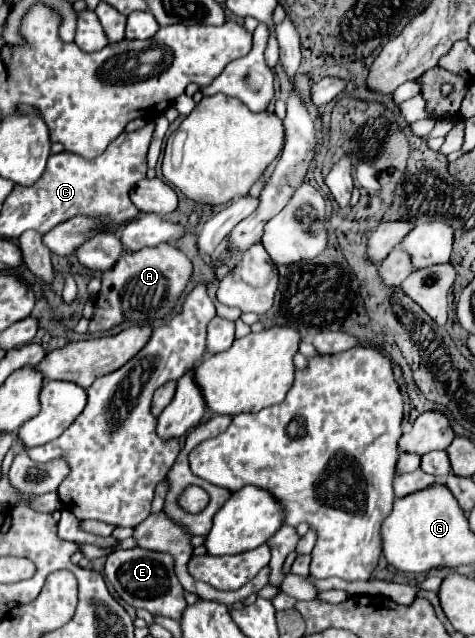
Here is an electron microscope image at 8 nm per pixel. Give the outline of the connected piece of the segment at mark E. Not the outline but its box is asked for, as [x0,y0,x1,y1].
[105,548,187,622]

